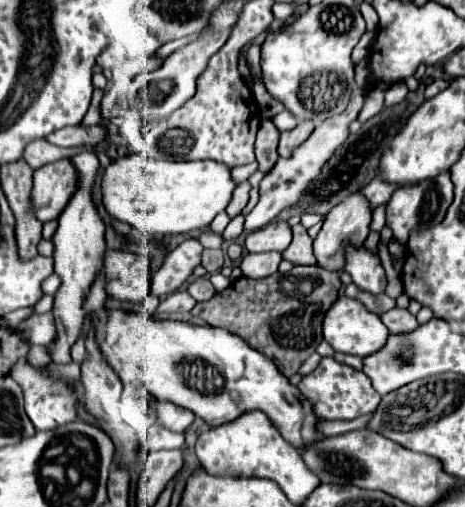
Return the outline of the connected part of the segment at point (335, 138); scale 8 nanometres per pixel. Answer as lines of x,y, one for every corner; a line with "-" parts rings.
354,89
352,93
352,101
348,103
348,107
334,117
328,117
320,127
314,129
314,133
308,137
306,143
302,143
292,159
278,159
278,163
274,165
274,169
270,173
266,173
266,177
260,183
260,201
258,205
246,215
244,221
244,231
250,233
254,229
262,229
264,225
268,225
282,209
286,207
294,207
300,199
300,195
310,187
310,183
318,177
324,161
328,161
328,157
332,157
334,149
338,149
338,145
342,145
342,141
346,141
348,137
348,125
358,117
360,109
362,109
362,89

